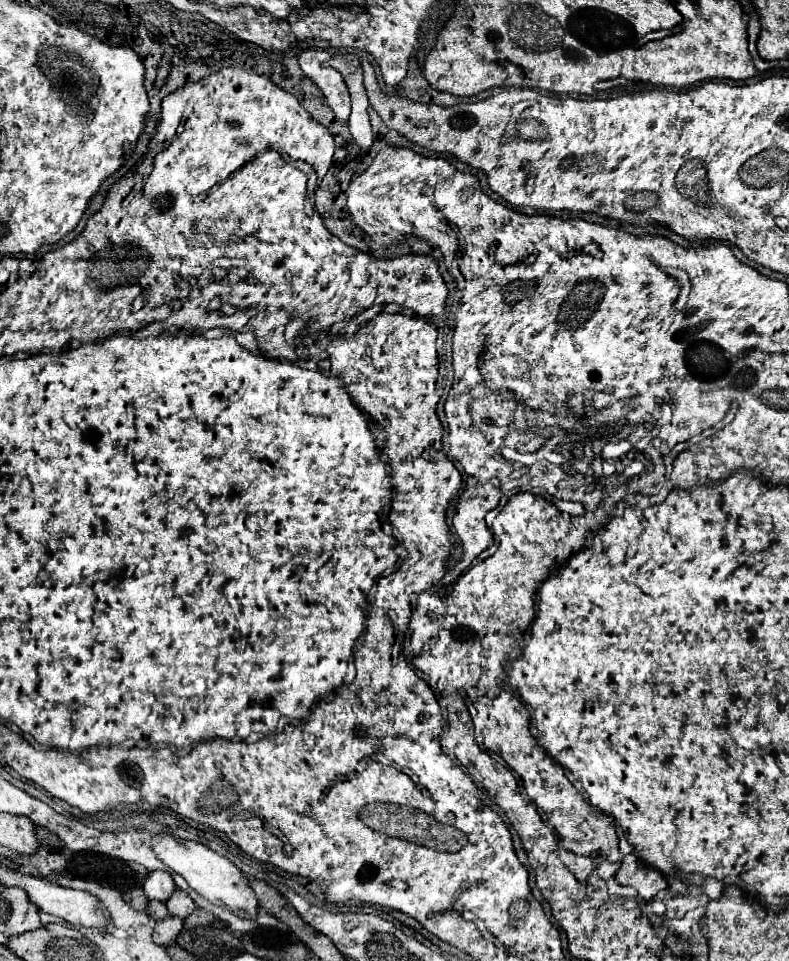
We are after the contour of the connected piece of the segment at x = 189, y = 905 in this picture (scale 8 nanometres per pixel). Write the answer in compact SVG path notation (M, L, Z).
M176 888L176 890L172 892L172 896L168 898L166 906L168 906L168 910L170 910L172 916L182 916L182 918L186 918L188 914L192 914L192 912L196 910L194 900L192 900L186 892L182 892L182 890L178 890L178 888Z

